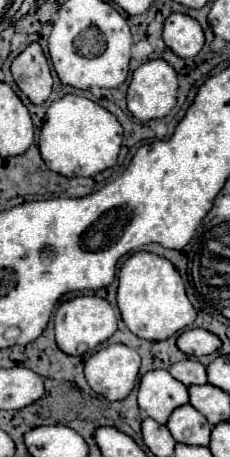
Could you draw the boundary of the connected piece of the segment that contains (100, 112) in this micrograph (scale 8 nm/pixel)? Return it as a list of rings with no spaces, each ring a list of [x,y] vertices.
[[[64,95],[48,107],[38,139],[46,167],[64,177],[92,177],[112,167],[118,159],[120,145],[122,125],[118,119],[98,103],[80,95]]]

